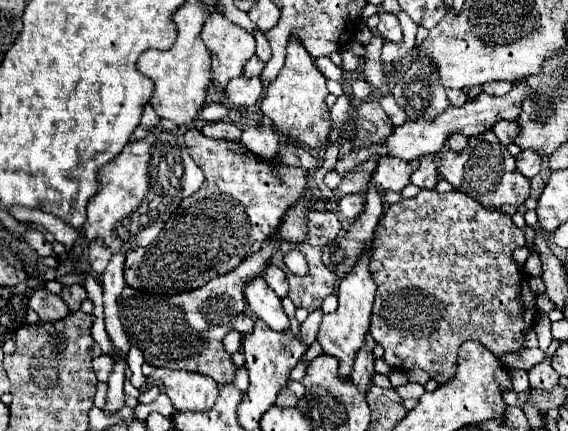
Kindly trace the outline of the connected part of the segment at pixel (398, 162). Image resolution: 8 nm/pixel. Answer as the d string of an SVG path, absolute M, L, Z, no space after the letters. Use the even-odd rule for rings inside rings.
M380 157L378 167L370 179L370 185L378 187L378 191L396 191L400 193L408 183L410 183L410 175L416 171L418 167L418 159L416 161L404 161L398 157Z

